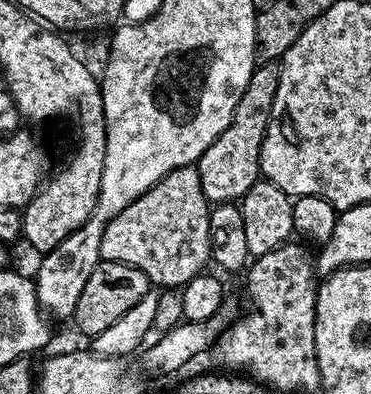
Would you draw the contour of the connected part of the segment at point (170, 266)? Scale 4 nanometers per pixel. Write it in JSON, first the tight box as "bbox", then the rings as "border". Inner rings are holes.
{"bbox":[100,165,210,287],"border":[[[184,165],[181,169],[170,171],[154,187],[150,187],[138,199],[126,206],[102,231],[100,260],[126,263],[138,267],[147,275],[149,282],[156,287],[182,287],[194,279],[210,261],[210,223],[208,210],[210,203],[202,195],[202,179],[195,165]]]}

